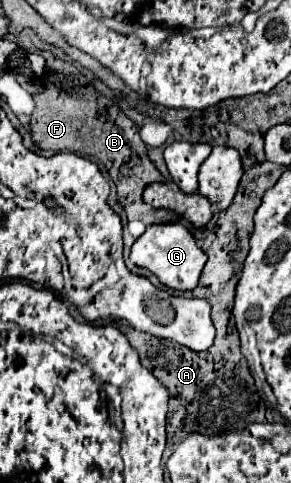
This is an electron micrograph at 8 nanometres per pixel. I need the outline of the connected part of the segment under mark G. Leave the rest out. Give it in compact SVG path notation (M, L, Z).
M160 223L160 225L146 227L144 235L136 239L130 251L130 261L136 267L148 269L158 277L162 285L174 291L192 291L198 285L206 259L208 259L206 253L196 245L192 233L180 223Z

